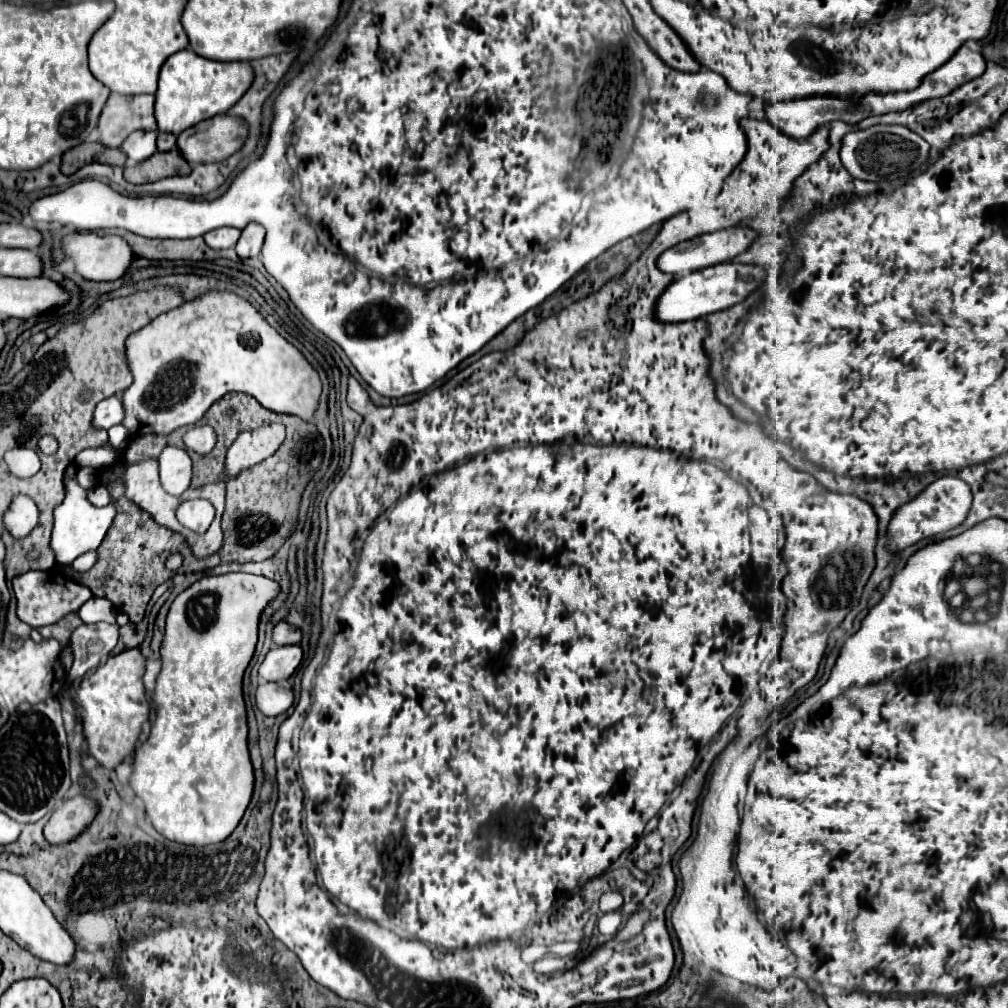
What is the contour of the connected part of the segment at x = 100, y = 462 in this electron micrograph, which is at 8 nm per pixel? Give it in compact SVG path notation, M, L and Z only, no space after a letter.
M102 444L102 446L94 446L94 448L86 448L76 456L76 462L84 462L84 466L92 466L92 468L102 468L102 466L110 466L118 460L118 450L112 444Z

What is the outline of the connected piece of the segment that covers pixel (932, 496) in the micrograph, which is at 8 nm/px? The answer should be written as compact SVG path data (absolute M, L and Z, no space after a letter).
M956 476L938 478L922 494L918 494L912 502L908 502L896 510L896 514L888 526L888 548L892 552L900 552L900 550L916 544L918 540L948 532L948 530L960 526L960 522L964 522L964 518L968 516L970 504L972 504L972 494L970 494L970 486L964 480L960 480Z

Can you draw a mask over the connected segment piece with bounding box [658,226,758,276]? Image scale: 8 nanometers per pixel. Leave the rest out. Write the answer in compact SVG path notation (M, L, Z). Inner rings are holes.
M736 226L736 228L726 228L720 232L710 232L710 234L702 234L696 236L692 240L680 242L676 246L672 246L670 250L666 250L660 258L658 258L658 268L674 274L674 276L682 276L682 274L690 274L696 272L700 268L708 268L714 264L722 264L728 262L730 258L736 258L740 252L744 252L746 248L750 248L750 244L758 238L758 232L748 228L748 226Z

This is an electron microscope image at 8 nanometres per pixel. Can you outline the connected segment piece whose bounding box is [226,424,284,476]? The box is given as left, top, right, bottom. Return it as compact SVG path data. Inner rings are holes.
M272 424L260 430L250 430L240 434L234 444L228 448L226 456L226 474L234 476L240 470L266 460L278 446L284 442L284 426Z

